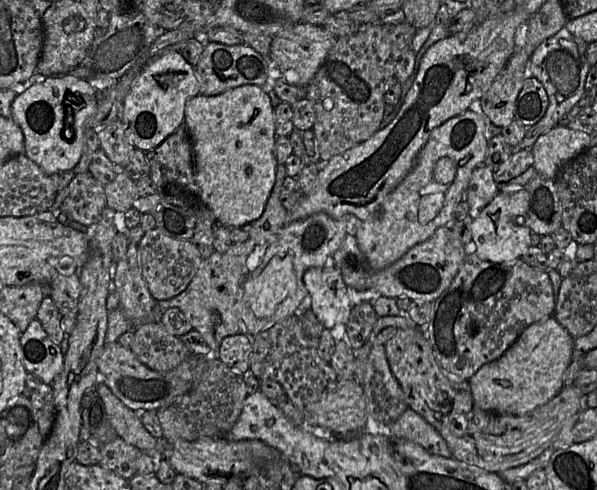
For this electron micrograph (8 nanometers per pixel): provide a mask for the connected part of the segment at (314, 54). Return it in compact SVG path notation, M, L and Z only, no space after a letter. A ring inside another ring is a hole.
M298 22L272 37L269 60L278 66L285 82L296 87L306 86L315 76L337 39L323 26Z

